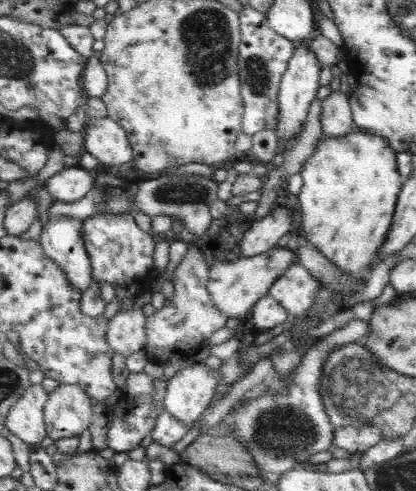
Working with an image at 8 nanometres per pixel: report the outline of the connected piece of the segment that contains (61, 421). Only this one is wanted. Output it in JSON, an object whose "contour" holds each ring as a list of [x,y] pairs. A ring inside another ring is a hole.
{"contour":[[[64,384],[50,393],[45,406],[48,437],[54,442],[79,437],[89,430],[95,414],[94,399],[77,384]]]}

